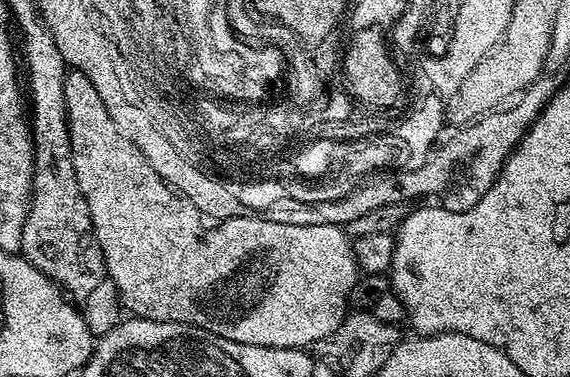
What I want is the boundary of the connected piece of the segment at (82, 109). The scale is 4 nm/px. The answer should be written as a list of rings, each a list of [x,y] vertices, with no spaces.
[[[84,72],[67,73],[64,104],[76,179],[88,202],[109,281],[118,289],[118,297],[131,315],[204,328],[224,340],[268,348],[310,348],[328,332],[336,332],[347,316],[350,293],[360,276],[352,239],[343,227],[276,224],[265,216],[223,218],[202,226],[201,212],[160,180],[140,148],[116,128],[104,100],[100,100],[100,92]]]

